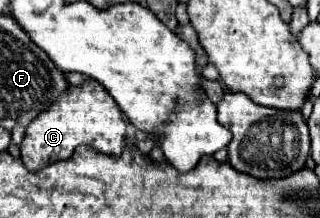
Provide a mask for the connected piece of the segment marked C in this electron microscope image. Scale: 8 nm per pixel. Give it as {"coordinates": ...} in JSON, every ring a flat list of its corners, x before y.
{"coordinates":[[95,80,83,86,71,86,69,94,65,94,65,98,61,98,53,110,45,110,45,114,41,114,41,118,37,118,37,122,25,130,25,138,21,142,21,160,27,170,39,172,57,160,67,160,79,144,89,144,93,150,111,156,119,156,125,148,123,114,111,94]]}

